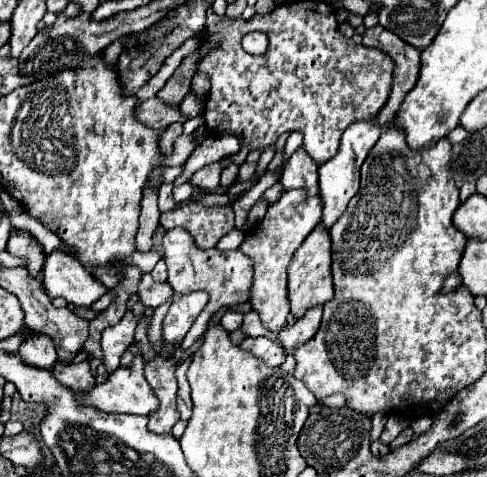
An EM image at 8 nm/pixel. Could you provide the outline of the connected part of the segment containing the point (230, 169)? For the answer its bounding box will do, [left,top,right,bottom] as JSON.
[220,164,239,186]

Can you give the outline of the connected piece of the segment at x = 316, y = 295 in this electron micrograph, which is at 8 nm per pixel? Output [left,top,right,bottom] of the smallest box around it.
[288,223,334,317]

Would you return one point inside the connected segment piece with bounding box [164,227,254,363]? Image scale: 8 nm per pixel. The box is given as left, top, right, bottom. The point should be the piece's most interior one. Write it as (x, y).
(226, 276)

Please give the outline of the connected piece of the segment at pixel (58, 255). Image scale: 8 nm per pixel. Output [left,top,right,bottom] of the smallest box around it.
[44,251,108,307]

